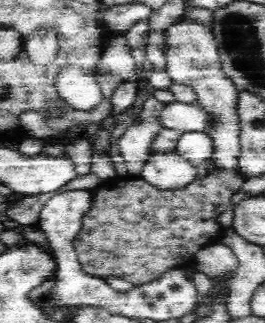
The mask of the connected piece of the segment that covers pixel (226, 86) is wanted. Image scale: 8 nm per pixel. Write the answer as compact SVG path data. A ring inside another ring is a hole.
M181 18L170 28L164 29L164 55L168 59L165 70L173 82L192 87L197 94L196 103L203 108L204 112L211 113L211 116L215 117L215 123L206 130L213 142L213 153L210 159L214 166L218 169L236 169L242 150L237 115L239 91L223 72L212 27Z

